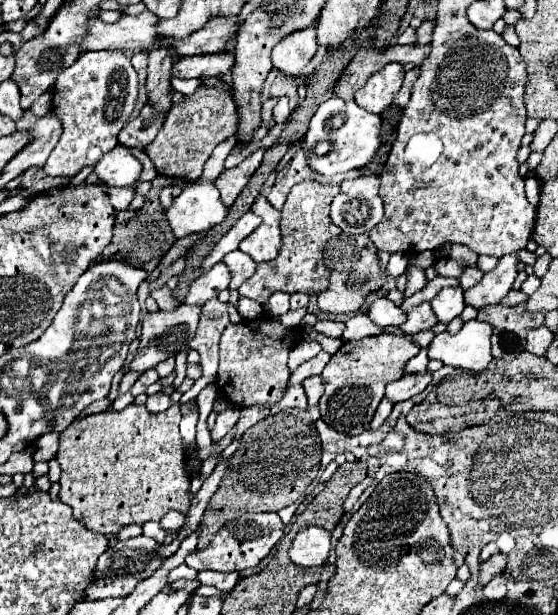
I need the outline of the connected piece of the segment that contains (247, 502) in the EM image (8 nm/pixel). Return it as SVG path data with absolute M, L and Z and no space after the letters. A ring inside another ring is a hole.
M290 408L290 410L278 412L276 416L268 416L268 418L260 420L256 426L252 426L240 440L242 440L242 446L234 454L234 458L232 458L232 462L230 462L230 466L226 470L226 478L224 478L222 486L216 490L214 498L210 500L210 504L208 504L206 512L204 512L198 550L206 548L210 544L210 540L214 538L214 534L228 520L234 520L244 512L278 512L278 510L294 504L318 476L322 448L320 448L320 436L316 432L314 420L312 420L308 410Z

